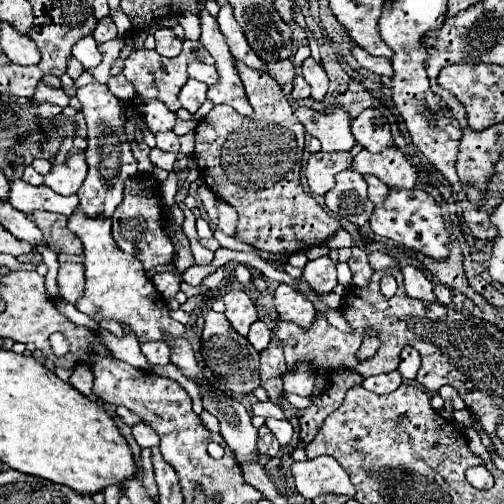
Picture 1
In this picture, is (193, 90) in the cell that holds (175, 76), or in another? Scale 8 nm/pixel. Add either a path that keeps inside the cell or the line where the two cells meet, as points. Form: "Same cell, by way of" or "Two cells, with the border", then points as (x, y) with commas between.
Two cells, with the border (181, 108), (179, 104), (178, 95), (189, 78)

